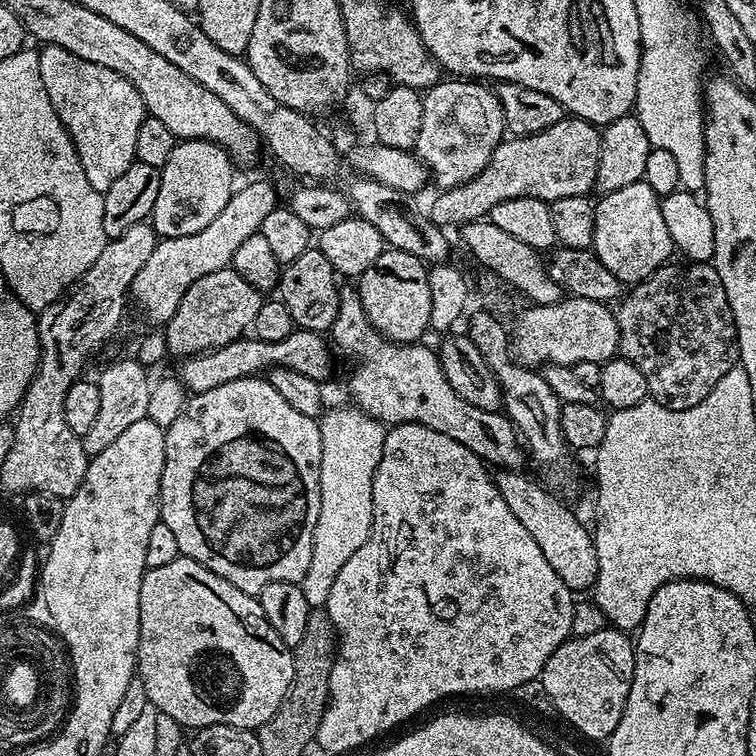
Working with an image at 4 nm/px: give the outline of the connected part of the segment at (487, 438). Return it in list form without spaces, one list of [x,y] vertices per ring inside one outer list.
[[[341,295],[338,318],[334,318],[330,329],[330,340],[338,352],[338,347],[340,347],[341,354],[353,360],[352,373],[348,376],[348,392],[352,395],[351,403],[380,421],[381,424],[385,426],[394,424],[430,426],[430,430],[438,430],[438,434],[446,434],[446,438],[454,438],[454,442],[462,442],[462,446],[478,454],[481,460],[489,465],[497,464],[495,466],[497,469],[520,470],[525,467],[526,452],[522,447],[522,437],[507,415],[503,411],[478,410],[478,406],[470,406],[466,398],[458,398],[458,390],[454,390],[454,386],[446,382],[446,374],[440,365],[439,355],[433,349],[431,352],[424,342],[397,344],[395,340],[390,340],[387,336],[382,335],[369,320],[359,295]]]

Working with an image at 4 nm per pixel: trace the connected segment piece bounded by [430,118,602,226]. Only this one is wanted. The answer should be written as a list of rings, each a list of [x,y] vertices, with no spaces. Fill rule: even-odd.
[[[565,118],[554,122],[550,130],[542,130],[538,134],[529,136],[512,136],[500,141],[494,150],[490,162],[470,182],[460,184],[456,188],[449,188],[439,193],[440,197],[432,204],[430,215],[441,226],[457,224],[463,226],[472,220],[483,220],[498,206],[498,202],[506,202],[506,198],[538,198],[549,202],[558,198],[574,198],[587,196],[596,188],[596,175],[598,174],[598,158],[600,157],[601,129],[589,120]]]

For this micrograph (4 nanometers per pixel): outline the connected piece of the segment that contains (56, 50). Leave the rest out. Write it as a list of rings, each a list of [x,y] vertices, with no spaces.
[[[50,44],[41,47],[39,54],[42,86],[46,86],[46,94],[74,142],[86,179],[94,190],[103,194],[121,174],[126,174],[126,170],[137,163],[138,130],[146,115],[142,94],[122,78],[122,74],[86,62],[70,54],[70,50]]]

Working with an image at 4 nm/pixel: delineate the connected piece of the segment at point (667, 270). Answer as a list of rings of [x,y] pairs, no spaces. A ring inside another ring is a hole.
[[[669,262],[640,284],[631,285],[615,309],[620,335],[619,355],[642,370],[649,397],[671,412],[698,406],[698,402],[722,382],[723,376],[737,367],[740,358],[734,314],[730,310],[730,298],[726,298],[726,286],[722,286],[722,278],[718,278],[718,270],[708,262],[676,263]]]

